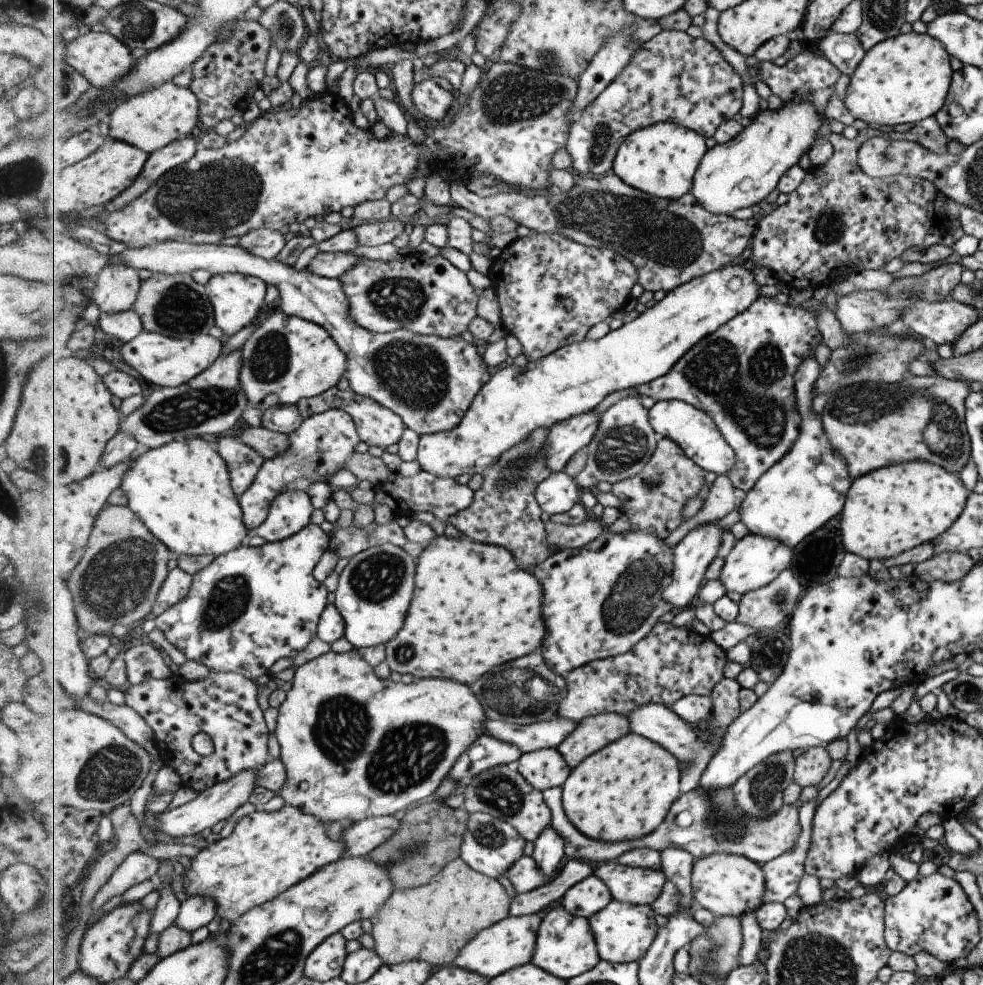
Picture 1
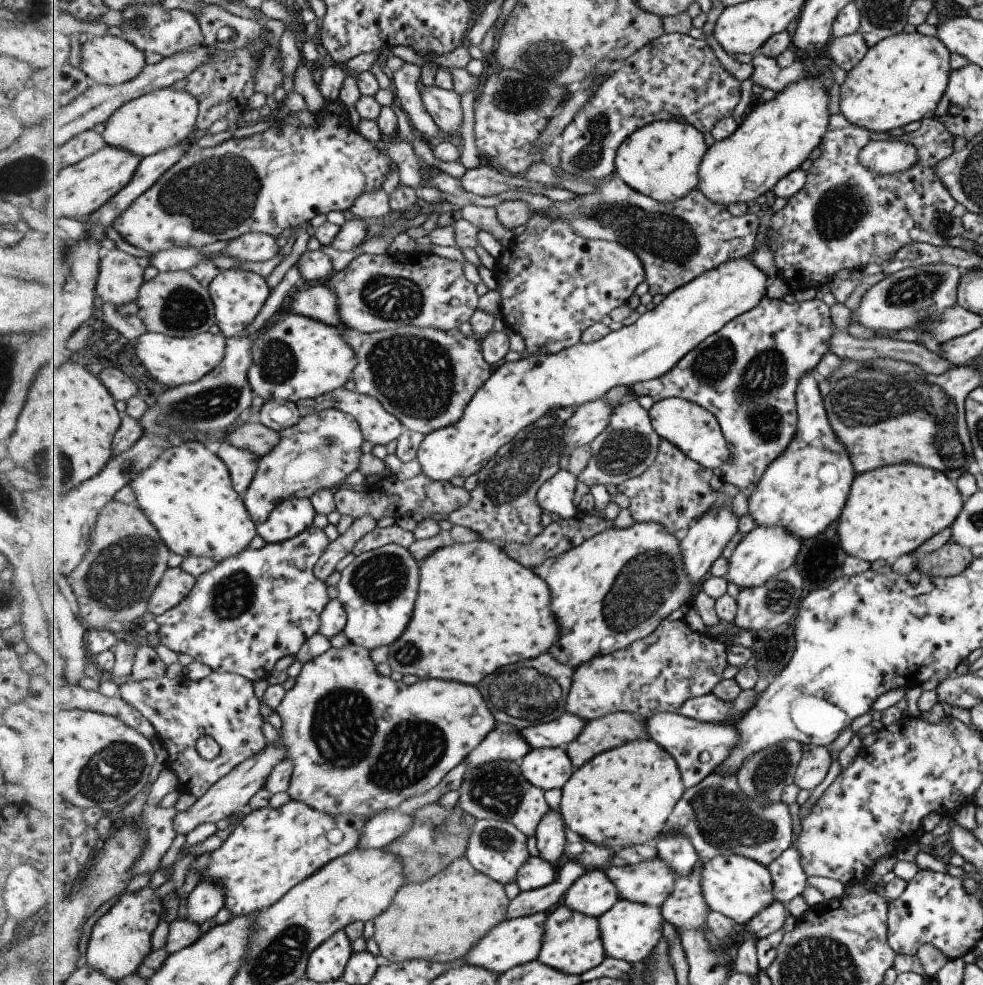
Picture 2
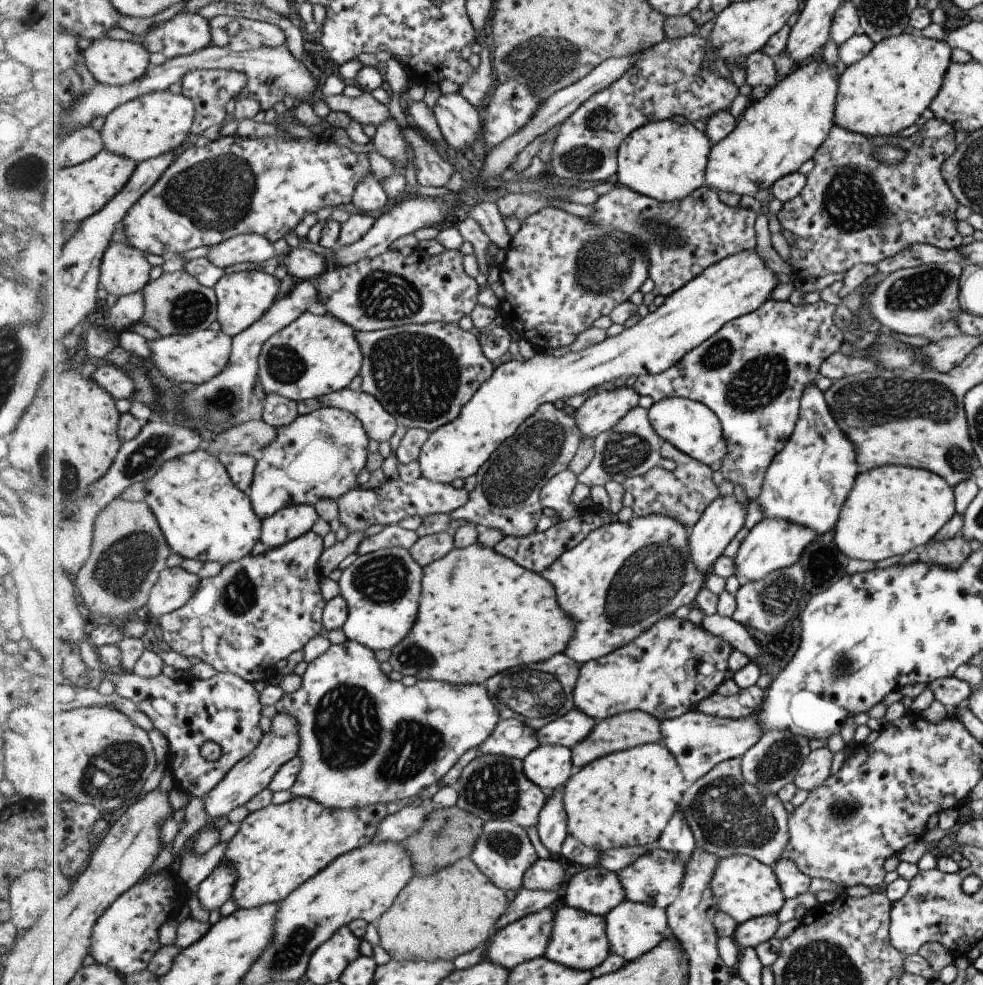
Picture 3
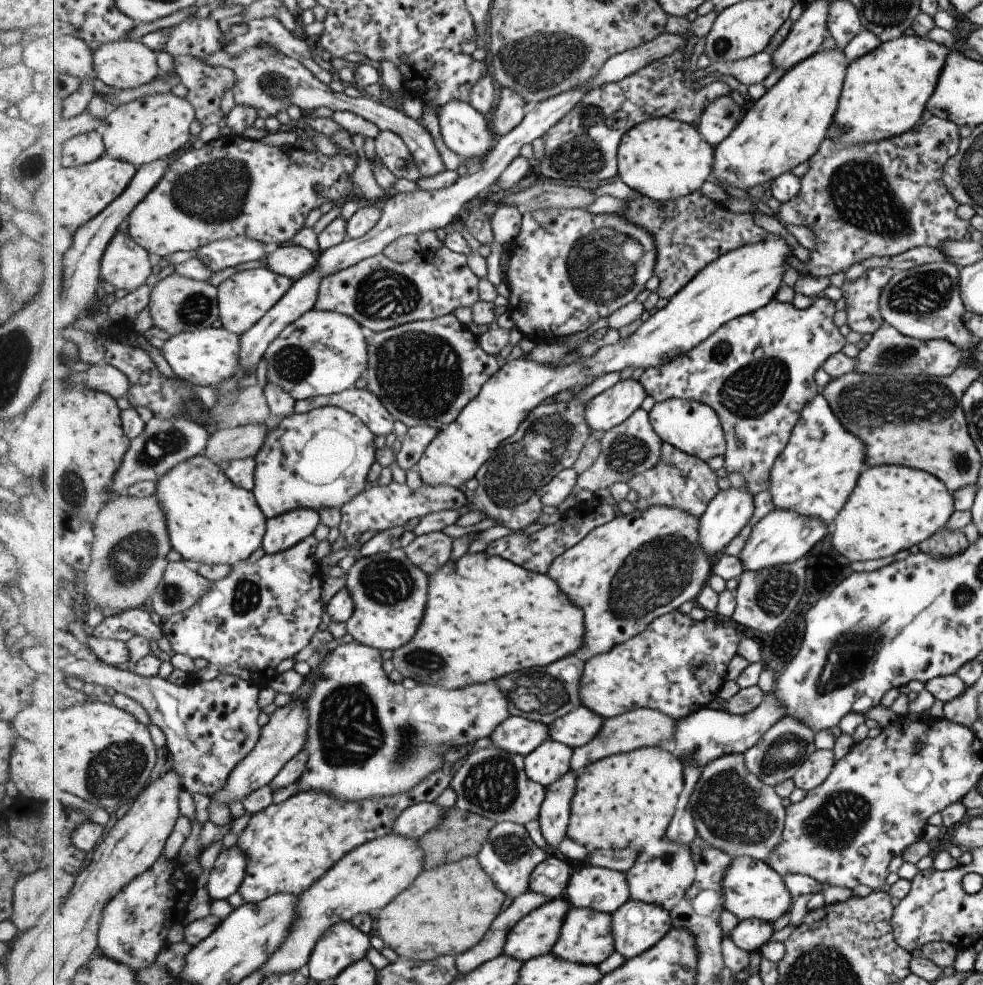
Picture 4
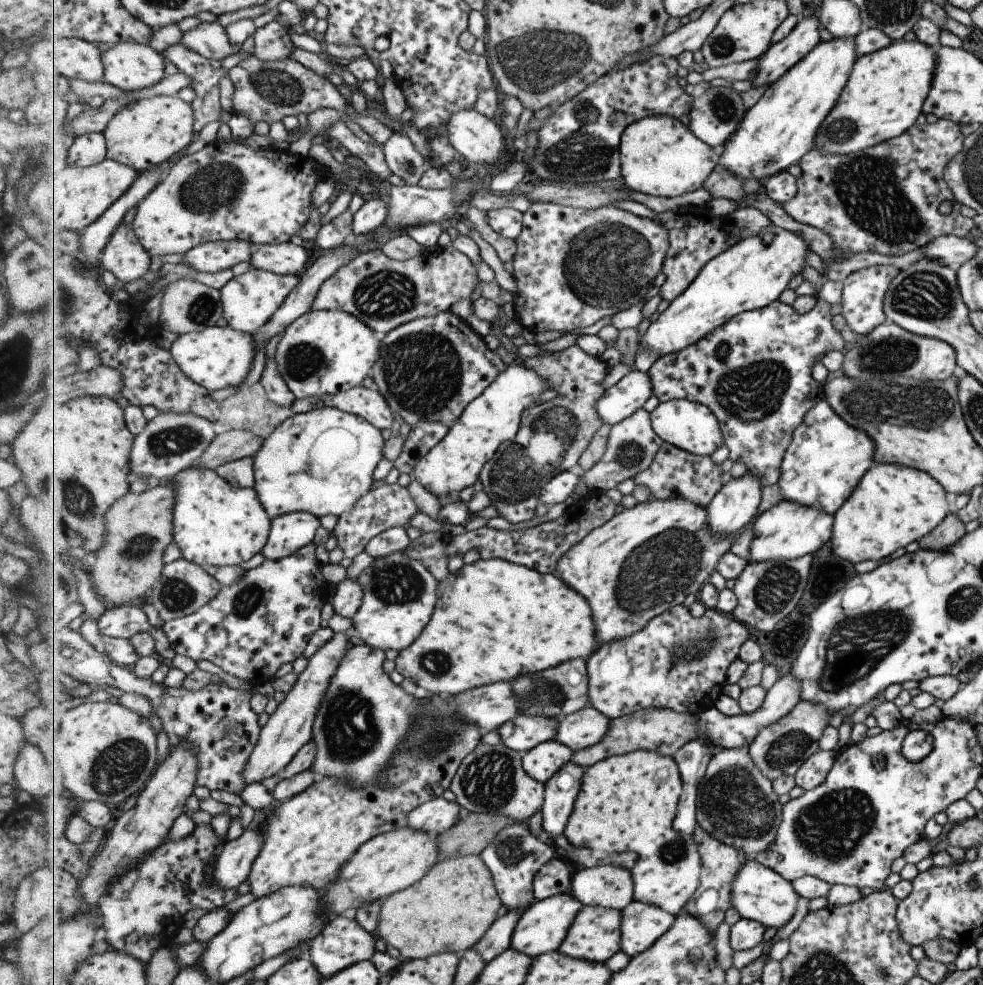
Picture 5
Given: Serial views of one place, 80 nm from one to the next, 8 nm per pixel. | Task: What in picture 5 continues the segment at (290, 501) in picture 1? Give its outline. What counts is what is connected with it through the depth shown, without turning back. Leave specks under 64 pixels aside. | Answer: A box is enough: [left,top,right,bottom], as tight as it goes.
[261,511,319,561]

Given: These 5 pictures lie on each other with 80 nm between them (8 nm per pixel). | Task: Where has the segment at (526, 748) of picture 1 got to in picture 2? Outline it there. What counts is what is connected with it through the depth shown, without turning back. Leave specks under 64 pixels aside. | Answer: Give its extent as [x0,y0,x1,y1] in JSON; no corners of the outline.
[519,711,588,749]

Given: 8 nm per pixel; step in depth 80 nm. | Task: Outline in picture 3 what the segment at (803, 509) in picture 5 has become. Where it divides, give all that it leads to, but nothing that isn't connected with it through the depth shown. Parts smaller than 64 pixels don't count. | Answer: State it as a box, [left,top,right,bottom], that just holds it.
[735,518,816,582]

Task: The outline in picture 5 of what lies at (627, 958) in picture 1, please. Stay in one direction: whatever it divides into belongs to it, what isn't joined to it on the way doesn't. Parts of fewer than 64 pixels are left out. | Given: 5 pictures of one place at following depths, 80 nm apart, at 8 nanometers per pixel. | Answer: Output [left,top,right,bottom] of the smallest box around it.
[621,901,678,957]

